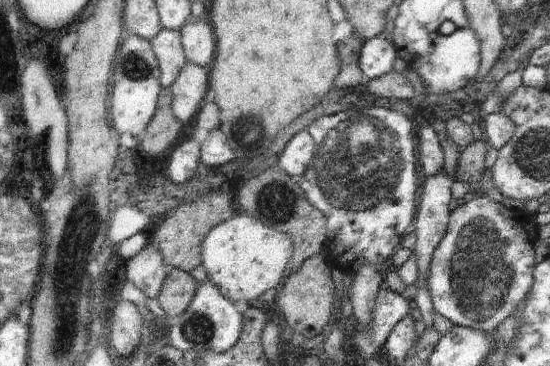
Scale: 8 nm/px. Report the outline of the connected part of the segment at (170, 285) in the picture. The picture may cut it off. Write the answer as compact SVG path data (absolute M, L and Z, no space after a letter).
M174 268L167 274L156 303L166 314L175 316L184 313L194 297L198 282L189 272Z

